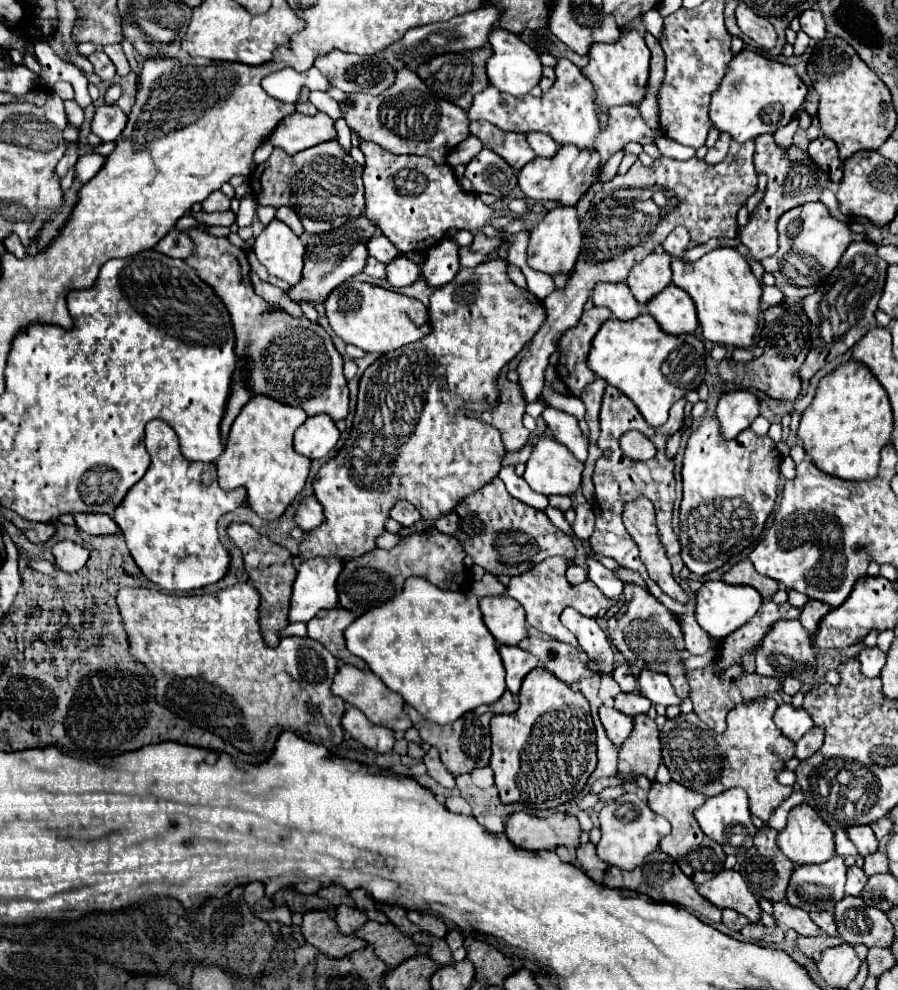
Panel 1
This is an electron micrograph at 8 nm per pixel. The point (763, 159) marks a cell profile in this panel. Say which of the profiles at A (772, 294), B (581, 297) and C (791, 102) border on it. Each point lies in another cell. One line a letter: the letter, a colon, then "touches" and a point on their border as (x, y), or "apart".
A: apart
B: touches (753, 157)
C: touches (762, 134)

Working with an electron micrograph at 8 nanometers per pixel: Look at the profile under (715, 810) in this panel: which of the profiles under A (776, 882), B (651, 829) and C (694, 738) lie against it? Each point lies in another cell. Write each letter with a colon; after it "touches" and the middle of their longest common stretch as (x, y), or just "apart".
A: touches (753, 839)
B: apart
C: touches (738, 787)

